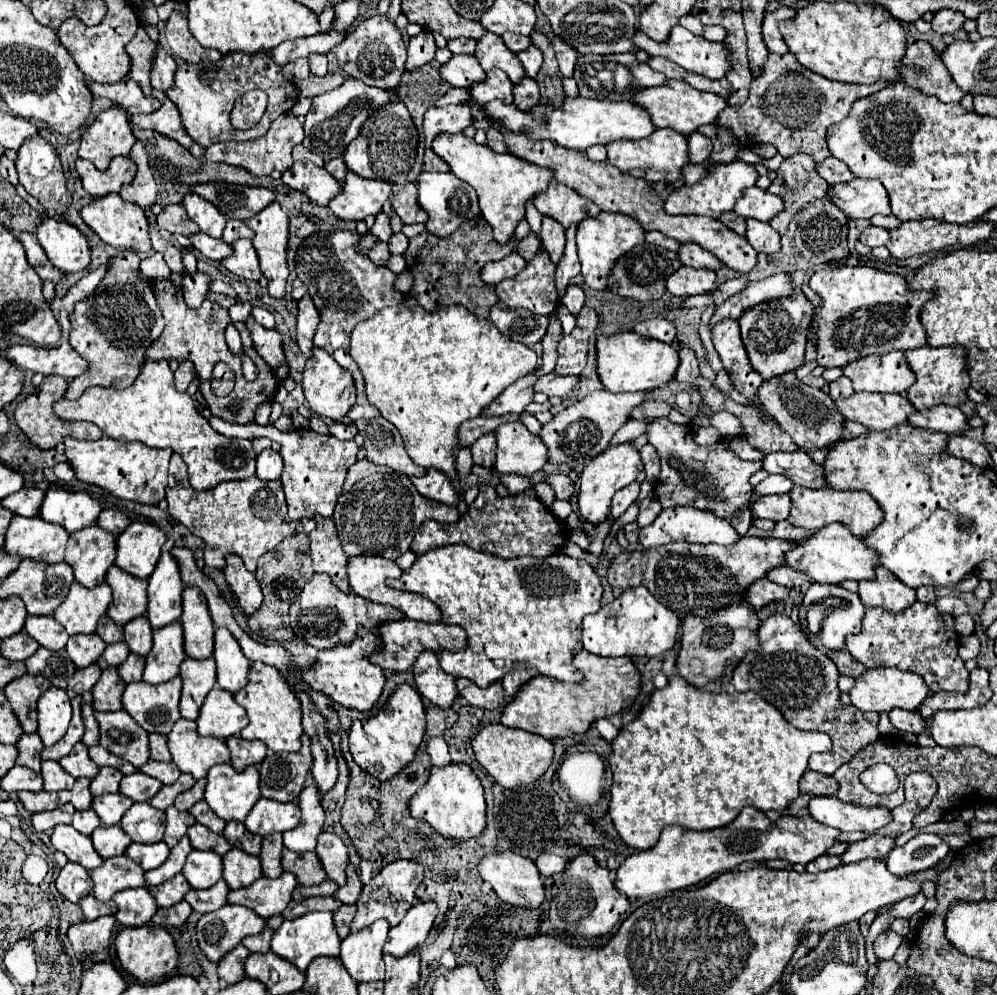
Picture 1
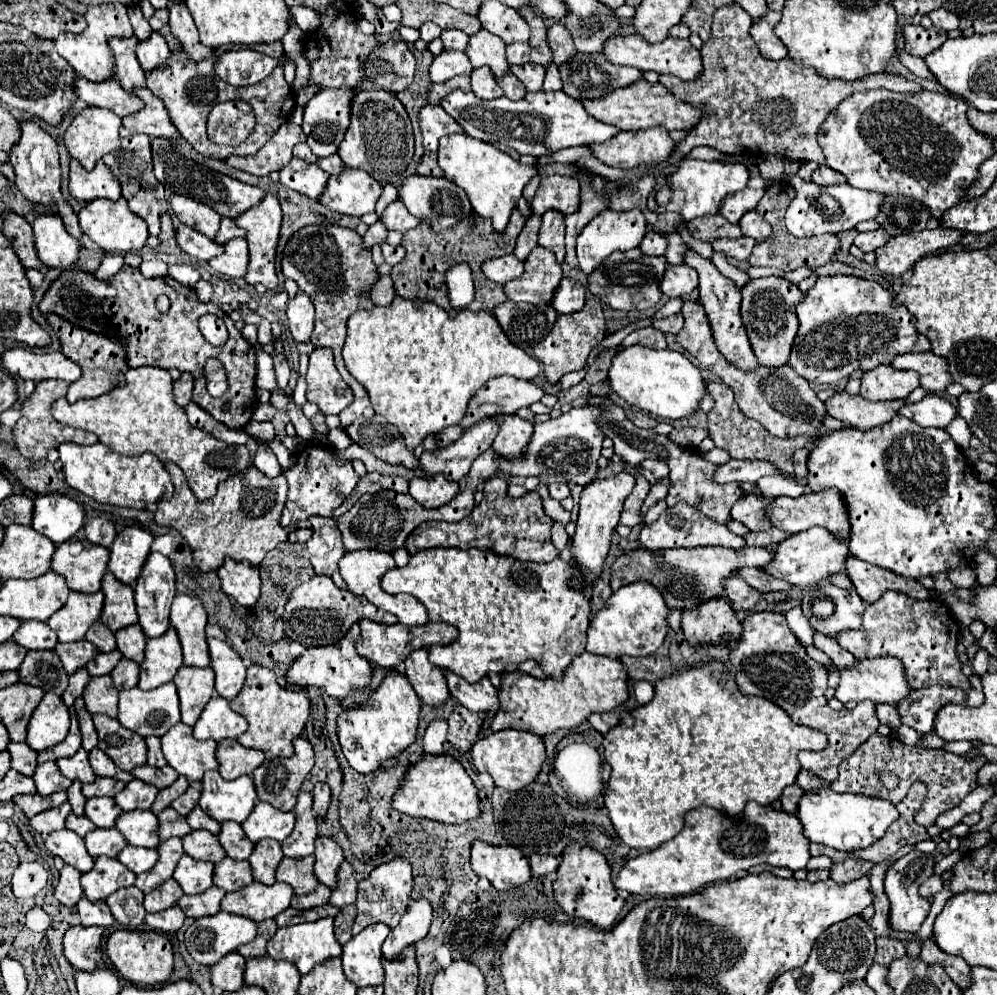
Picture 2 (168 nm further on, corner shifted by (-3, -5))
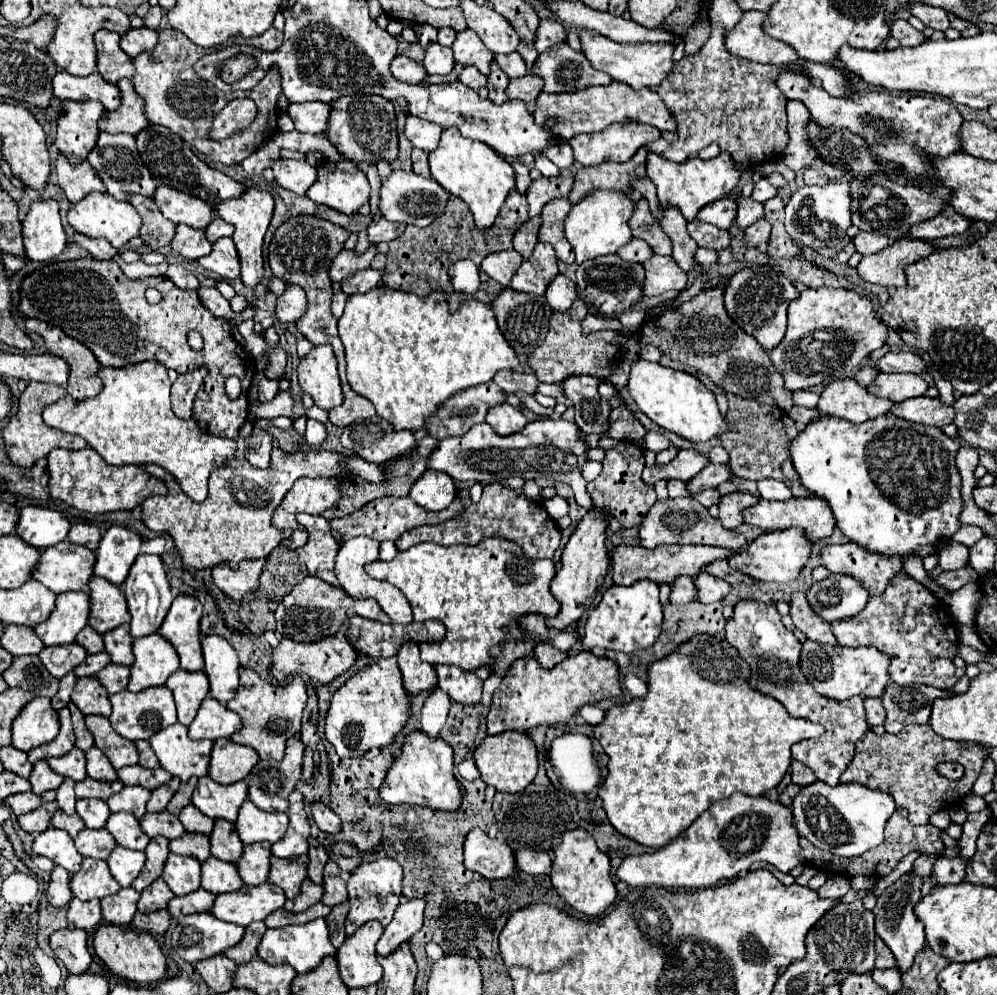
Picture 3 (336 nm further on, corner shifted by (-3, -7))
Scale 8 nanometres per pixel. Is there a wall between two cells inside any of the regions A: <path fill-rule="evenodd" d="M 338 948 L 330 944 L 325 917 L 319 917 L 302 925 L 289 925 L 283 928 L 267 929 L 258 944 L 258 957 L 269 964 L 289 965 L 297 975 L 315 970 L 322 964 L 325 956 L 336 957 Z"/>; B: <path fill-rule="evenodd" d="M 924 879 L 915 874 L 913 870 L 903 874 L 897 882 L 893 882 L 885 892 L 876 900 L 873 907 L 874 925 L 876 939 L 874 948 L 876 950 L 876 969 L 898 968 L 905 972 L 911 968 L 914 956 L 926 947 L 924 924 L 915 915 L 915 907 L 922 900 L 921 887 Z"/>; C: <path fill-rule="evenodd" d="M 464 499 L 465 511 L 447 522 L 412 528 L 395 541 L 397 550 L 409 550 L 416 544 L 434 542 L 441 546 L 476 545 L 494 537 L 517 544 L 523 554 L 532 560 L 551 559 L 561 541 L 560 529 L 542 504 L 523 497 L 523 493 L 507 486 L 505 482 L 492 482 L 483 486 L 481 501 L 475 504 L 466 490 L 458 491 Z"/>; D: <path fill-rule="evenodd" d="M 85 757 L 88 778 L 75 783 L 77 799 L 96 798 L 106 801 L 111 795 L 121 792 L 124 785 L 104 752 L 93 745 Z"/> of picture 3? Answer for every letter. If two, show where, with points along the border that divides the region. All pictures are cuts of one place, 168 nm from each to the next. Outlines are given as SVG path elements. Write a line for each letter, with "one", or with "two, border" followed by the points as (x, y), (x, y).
A: one
B: two, border (877, 936), (889, 948), (894, 956), (896, 966)
C: one
D: two, border (88, 777), (104, 781), (118, 779)

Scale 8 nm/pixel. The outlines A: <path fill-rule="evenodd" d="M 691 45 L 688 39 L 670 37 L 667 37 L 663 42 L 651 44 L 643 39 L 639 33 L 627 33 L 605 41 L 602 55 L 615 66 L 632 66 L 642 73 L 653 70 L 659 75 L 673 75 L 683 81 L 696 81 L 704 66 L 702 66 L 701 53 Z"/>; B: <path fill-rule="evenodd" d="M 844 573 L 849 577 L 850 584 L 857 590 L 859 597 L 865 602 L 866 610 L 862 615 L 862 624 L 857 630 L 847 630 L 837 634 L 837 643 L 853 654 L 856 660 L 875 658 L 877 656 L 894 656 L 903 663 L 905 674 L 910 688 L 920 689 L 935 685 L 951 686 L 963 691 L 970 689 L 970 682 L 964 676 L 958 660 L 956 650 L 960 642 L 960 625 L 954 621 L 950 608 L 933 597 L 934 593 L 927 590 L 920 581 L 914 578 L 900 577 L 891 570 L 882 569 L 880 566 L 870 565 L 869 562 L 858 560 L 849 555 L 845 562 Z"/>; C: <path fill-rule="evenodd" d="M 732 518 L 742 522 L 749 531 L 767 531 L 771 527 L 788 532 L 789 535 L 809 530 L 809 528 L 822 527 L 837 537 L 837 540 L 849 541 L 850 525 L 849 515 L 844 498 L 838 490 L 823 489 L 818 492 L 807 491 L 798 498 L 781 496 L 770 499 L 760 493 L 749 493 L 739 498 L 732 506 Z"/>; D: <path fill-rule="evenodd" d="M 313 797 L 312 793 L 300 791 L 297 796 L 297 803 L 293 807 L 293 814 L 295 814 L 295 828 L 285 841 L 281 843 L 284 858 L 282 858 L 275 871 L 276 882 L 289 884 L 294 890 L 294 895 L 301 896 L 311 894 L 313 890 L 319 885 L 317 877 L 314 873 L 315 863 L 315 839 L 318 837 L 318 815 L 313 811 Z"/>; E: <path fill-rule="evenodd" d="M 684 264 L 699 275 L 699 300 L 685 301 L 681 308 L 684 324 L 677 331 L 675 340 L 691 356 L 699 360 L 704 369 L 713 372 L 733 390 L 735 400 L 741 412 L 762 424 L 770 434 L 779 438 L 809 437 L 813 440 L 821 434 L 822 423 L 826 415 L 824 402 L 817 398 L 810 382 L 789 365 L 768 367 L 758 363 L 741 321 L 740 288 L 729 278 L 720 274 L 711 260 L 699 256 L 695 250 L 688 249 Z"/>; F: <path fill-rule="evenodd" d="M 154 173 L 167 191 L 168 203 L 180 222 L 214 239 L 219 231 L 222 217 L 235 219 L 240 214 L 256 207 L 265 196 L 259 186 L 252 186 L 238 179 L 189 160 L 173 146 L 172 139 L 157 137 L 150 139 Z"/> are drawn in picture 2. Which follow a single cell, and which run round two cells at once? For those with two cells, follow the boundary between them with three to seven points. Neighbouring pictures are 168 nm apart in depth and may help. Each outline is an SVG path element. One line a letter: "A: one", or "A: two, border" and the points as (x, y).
A: one
B: two, border (933, 597), (918, 600), (907, 593), (888, 589), (876, 600), (866, 605)
C: two, border (772, 499), (765, 508), (766, 517), (772, 526)
D: two, border (313, 855), (298, 857), (284, 857)
E: two, border (698, 300), (704, 308), (718, 351), (738, 368), (744, 370), (751, 370), (758, 363)
F: two, border (167, 193), (174, 192), (197, 198), (222, 216)

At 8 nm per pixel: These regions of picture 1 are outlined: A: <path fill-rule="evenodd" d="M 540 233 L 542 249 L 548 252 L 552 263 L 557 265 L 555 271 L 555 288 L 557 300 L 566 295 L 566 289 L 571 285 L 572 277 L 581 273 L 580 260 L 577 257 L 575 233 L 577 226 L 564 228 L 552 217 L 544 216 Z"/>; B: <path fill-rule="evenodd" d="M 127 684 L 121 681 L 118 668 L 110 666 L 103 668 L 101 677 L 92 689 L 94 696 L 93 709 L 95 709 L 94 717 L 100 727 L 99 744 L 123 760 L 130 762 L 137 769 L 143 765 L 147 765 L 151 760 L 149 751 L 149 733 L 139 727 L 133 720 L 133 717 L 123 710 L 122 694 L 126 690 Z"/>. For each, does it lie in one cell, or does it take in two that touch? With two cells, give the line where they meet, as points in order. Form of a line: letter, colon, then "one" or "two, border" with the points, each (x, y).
A: two, border (566, 229), (565, 246), (557, 266)
B: two, border (122, 710), (108, 711), (95, 712)

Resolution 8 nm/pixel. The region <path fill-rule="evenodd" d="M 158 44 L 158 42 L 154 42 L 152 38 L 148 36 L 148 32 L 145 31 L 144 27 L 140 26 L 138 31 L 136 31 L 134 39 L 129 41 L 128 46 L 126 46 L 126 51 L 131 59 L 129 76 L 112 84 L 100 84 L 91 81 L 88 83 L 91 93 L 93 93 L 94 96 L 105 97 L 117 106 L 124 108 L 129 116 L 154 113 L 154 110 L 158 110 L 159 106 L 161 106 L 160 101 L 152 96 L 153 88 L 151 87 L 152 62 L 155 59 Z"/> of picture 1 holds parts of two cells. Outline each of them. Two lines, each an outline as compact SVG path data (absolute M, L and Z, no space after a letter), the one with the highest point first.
M140 26L134 39L129 41L128 46L126 46L126 51L131 59L129 76L131 80L138 83L139 88L147 96L152 96L151 69L158 44L148 36L148 32L145 31L144 27Z
M130 76L112 84L91 81L88 87L94 96L109 99L117 106L124 108L129 116L154 113L154 110L158 110L161 106L156 97L145 95L138 83L131 80Z

